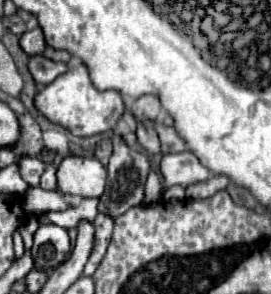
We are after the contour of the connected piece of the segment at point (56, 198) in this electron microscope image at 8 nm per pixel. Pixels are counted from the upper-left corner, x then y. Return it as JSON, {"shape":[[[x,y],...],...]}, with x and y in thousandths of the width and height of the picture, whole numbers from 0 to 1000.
{"shape":[[[111,636],[81,677],[89,677],[89,718],[133,738],[162,718],[244,718],[266,704],[244,663],[229,663],[221,650],[162,650],[148,636]]]}

